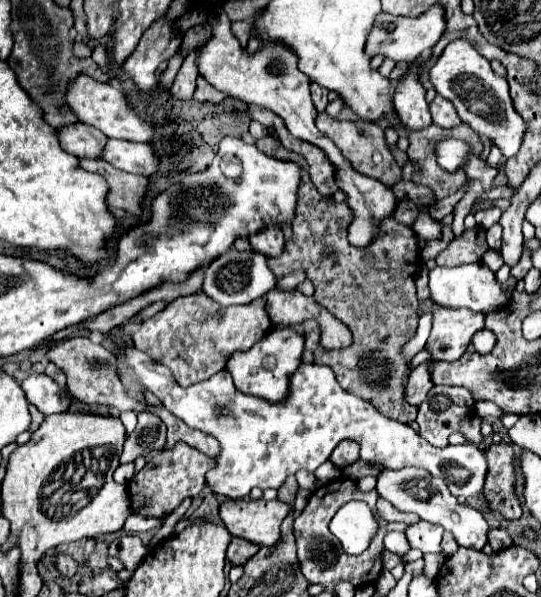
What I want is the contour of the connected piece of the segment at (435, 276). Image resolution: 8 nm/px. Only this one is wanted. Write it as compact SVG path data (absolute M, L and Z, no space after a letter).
M470 263L470 265L456 265L456 267L436 265L434 269L430 269L430 295L442 307L454 307L454 309L466 307L482 313L496 311L498 307L504 307L508 303L508 293L484 263L482 265Z

